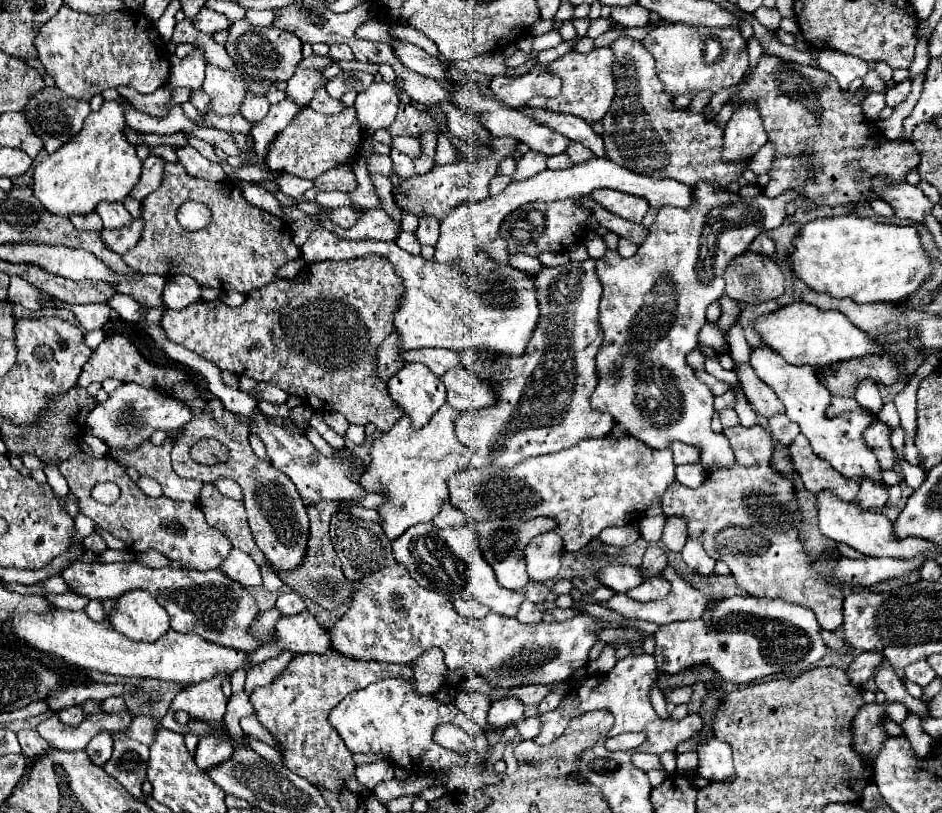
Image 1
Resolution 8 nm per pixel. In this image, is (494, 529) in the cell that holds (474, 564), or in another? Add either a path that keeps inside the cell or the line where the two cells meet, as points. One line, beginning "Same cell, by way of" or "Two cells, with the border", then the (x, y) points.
Two cells, with the border (472, 525), (476, 526), (476, 531), (478, 531), (479, 544), (484, 559), (495, 571), (499, 584), (503, 588), (520, 591)

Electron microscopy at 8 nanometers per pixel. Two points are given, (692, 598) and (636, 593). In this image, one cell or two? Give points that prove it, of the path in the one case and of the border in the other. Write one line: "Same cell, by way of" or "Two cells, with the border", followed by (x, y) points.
Two cells, with the border (626, 593), (627, 596), (631, 597), (631, 600), (644, 603), (666, 598), (672, 590), (672, 583), (661, 574)

